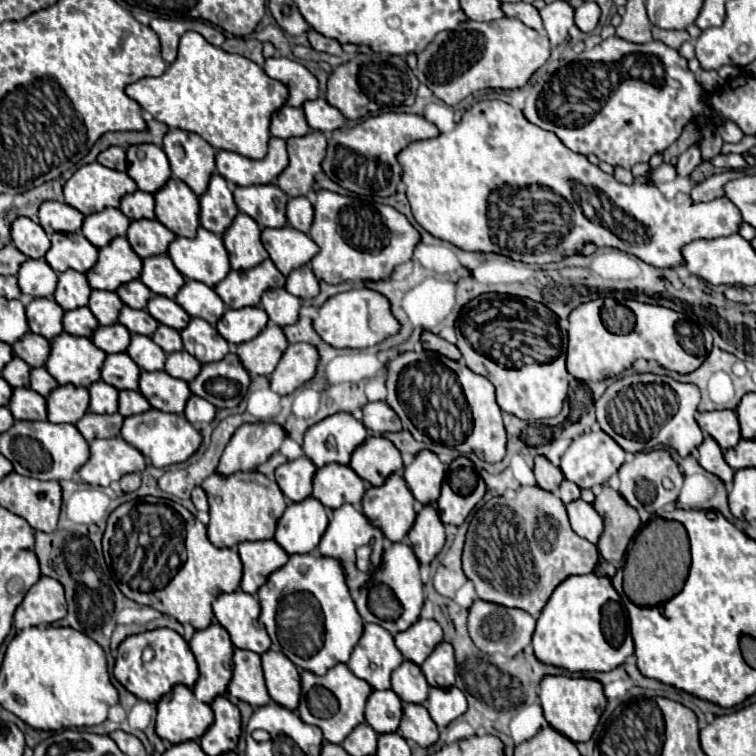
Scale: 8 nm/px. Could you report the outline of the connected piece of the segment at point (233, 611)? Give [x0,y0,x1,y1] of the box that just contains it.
[214,590,270,654]

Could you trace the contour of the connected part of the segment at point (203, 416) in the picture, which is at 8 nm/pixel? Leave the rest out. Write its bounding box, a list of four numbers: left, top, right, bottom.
[184,396,216,424]

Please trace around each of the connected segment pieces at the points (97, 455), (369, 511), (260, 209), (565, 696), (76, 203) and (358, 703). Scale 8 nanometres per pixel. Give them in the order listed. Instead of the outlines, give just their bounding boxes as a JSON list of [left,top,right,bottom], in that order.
[[78,438,146,486],[362,474,414,542],[234,186,288,228],[540,676,606,742],[64,162,136,216],[298,666,372,744]]

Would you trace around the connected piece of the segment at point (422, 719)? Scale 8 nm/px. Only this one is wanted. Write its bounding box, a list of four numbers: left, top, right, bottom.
[398,706,438,748]

